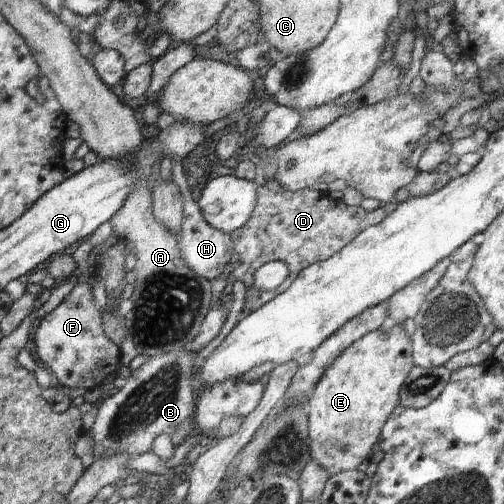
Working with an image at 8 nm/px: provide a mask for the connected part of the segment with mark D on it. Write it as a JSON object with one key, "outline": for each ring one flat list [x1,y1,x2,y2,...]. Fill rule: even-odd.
{"outline":[[267,180,262,186,258,186,256,206,248,221,229,234,233,247,230,274,243,282,246,288,240,318,259,309,259,304,265,304,285,290,300,270,329,258,353,240,359,232,379,224,385,214,385,207,365,211,359,206,345,205,341,200,328,198,326,192,320,192,315,187,291,192,273,180],[269,261,284,262,288,270,287,276,279,286,270,291,256,289,253,286,253,273]]}

